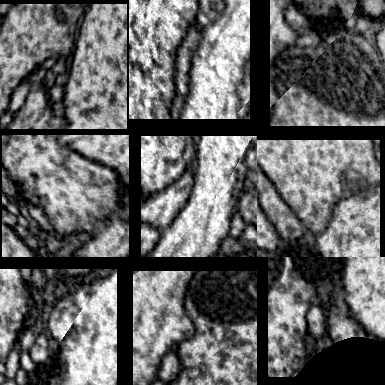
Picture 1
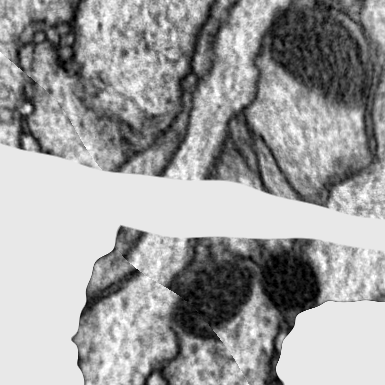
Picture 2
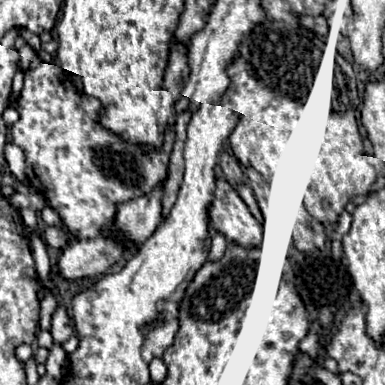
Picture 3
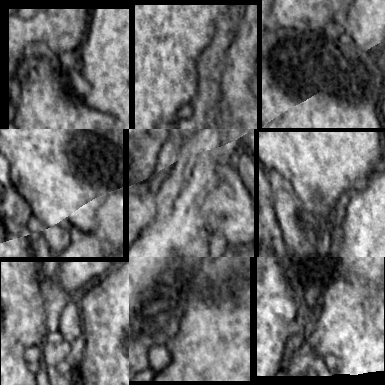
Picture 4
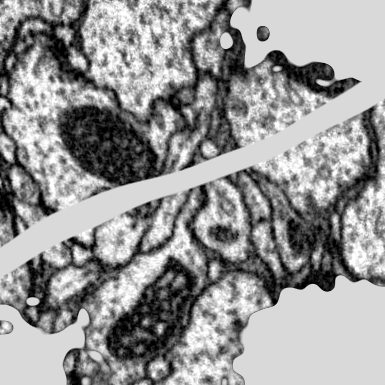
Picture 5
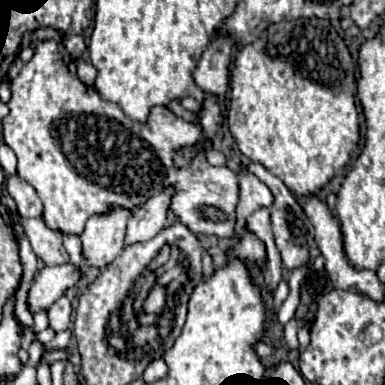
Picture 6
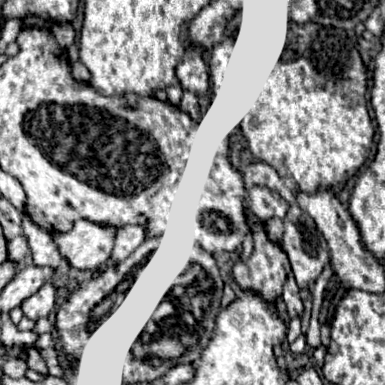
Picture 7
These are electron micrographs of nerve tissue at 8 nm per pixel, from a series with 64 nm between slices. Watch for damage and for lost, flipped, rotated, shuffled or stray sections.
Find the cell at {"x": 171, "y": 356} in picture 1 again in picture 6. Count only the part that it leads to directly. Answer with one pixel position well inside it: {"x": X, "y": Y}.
{"x": 156, "y": 371}

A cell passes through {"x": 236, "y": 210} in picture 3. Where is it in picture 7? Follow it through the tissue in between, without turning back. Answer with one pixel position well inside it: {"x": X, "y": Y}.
{"x": 110, "y": 160}

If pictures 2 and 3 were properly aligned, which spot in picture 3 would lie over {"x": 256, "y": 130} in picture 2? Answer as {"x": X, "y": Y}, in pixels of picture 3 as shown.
{"x": 243, "y": 157}

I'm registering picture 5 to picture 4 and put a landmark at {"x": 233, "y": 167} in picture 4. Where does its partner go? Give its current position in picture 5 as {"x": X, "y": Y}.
{"x": 232, "y": 182}

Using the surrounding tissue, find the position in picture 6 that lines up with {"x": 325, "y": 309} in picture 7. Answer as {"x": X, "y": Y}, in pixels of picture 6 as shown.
{"x": 307, "y": 306}

